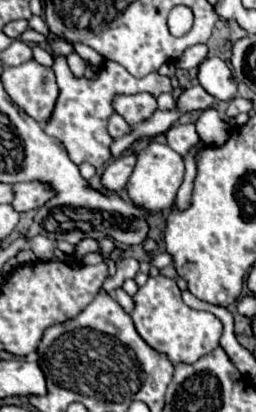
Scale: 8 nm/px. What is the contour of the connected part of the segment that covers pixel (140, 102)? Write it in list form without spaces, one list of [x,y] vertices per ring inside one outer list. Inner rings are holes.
[[[117,94],[113,100],[113,108],[121,114],[127,124],[137,124],[147,120],[157,110],[157,100],[151,94]]]

